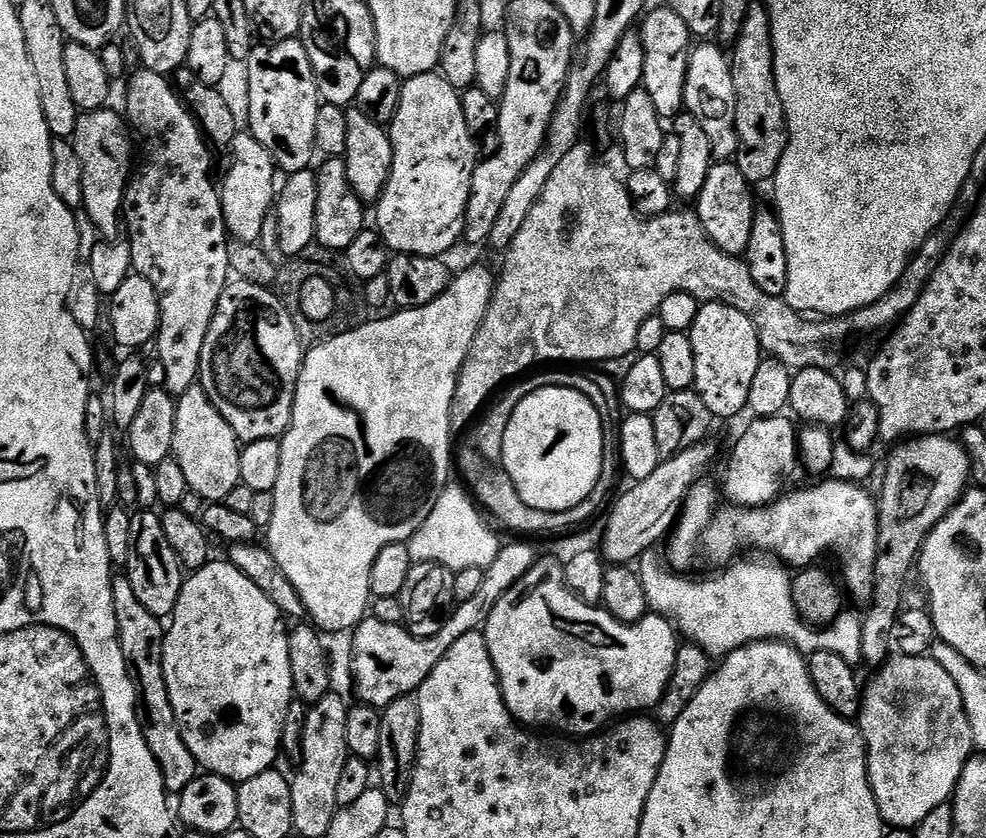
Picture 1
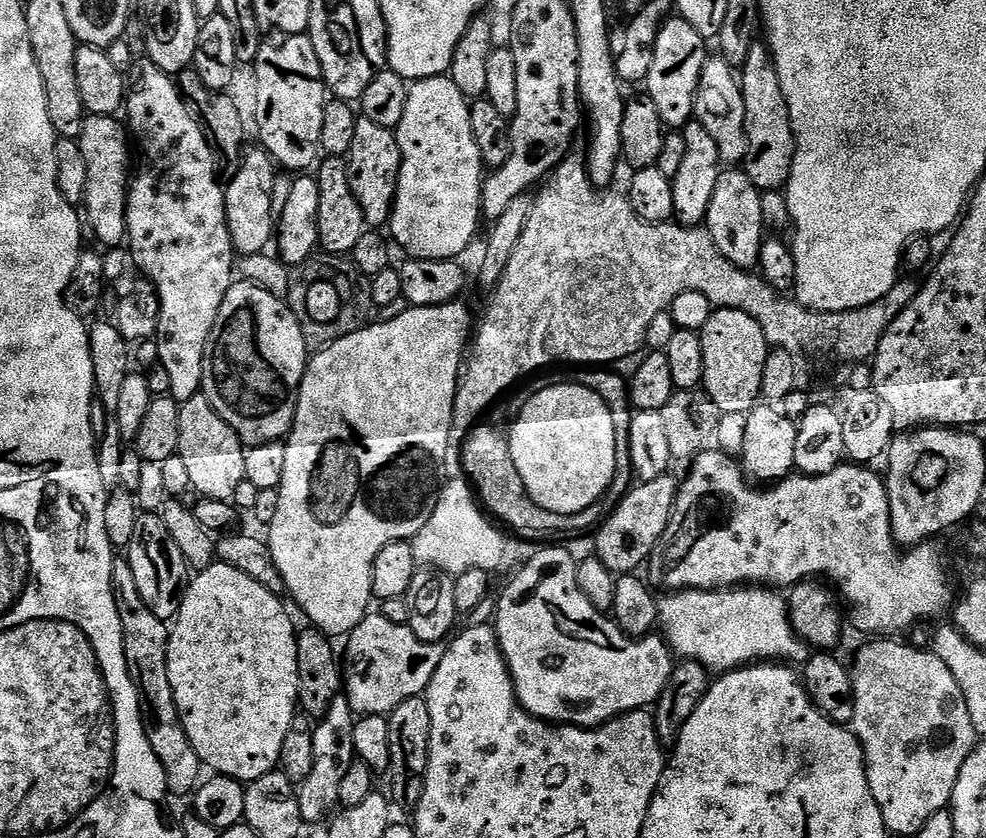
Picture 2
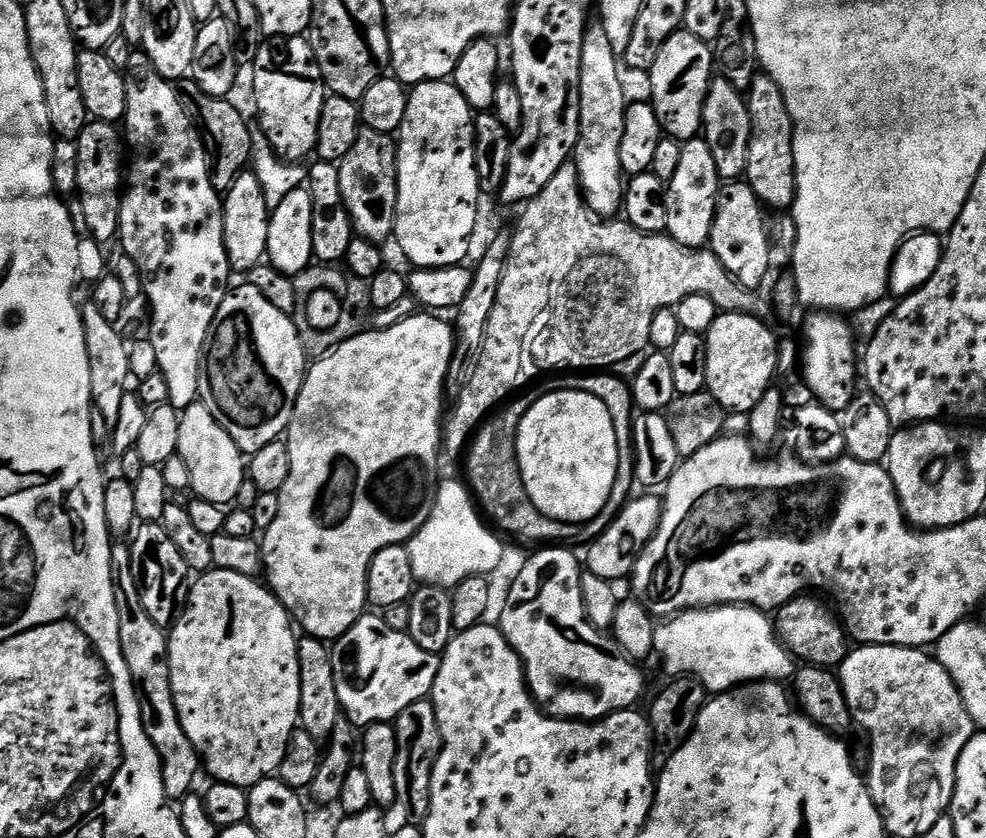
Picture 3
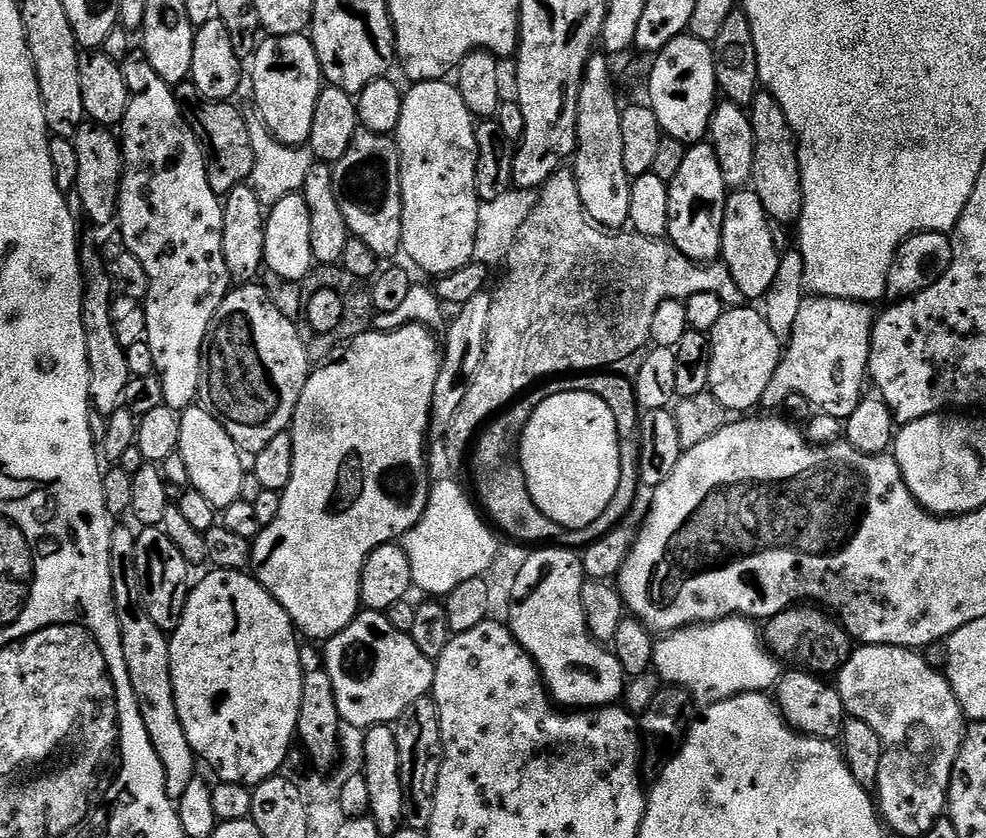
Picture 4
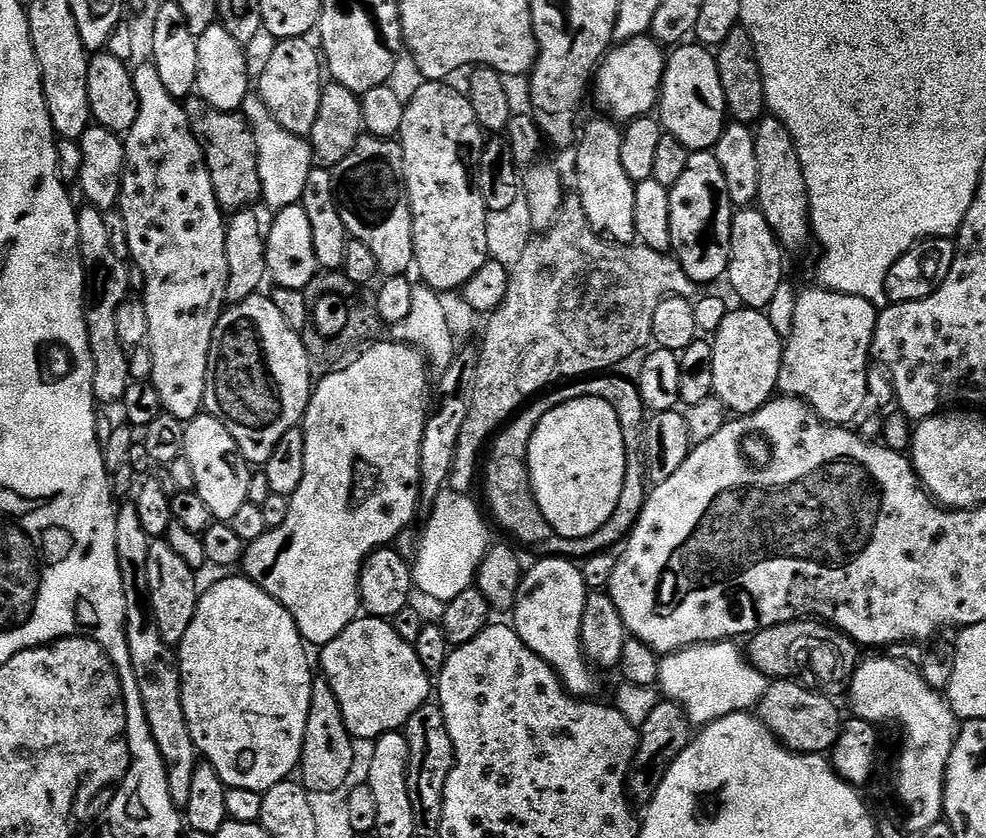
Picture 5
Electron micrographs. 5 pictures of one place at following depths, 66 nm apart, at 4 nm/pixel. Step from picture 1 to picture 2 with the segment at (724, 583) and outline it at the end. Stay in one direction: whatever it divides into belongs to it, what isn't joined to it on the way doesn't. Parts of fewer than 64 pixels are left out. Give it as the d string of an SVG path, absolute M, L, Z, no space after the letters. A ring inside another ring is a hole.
M740 586L735 590L680 590L669 596L669 600L659 601L659 623L662 628L664 624L666 643L677 657L694 660L716 674L753 662L791 662L796 666L808 662L809 645L792 629L787 599L779 591Z

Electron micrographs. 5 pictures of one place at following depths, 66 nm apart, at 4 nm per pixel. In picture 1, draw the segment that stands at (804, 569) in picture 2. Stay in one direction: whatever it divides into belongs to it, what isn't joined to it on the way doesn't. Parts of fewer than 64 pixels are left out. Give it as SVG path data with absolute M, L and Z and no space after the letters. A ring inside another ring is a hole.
M832 478L829 481L802 492L789 491L765 508L741 508L735 502L727 502L720 508L721 489L709 482L698 483L688 495L678 527L671 537L671 567L684 570L680 568L690 567L692 560L699 556L712 564L728 566L744 554L739 552L761 548L764 551L761 553L771 554L777 561L803 570L823 561L820 559L827 552L836 552L844 567L847 591L852 591L860 600L871 601L876 582L876 560L882 551L881 509L877 497L872 497L864 489L866 487L851 480Z

